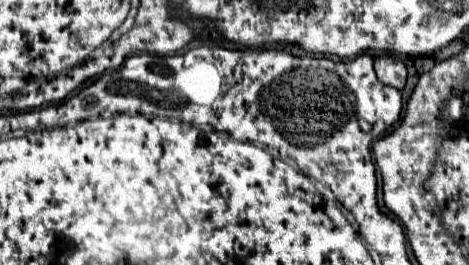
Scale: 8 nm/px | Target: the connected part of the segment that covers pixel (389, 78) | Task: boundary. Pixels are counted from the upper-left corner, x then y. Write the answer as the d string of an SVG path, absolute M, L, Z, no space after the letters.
M392 55L376 57L374 59L374 69L376 69L376 75L382 83L386 83L390 87L396 87L396 89L404 89L408 71L406 71L406 65L400 57L392 57Z

